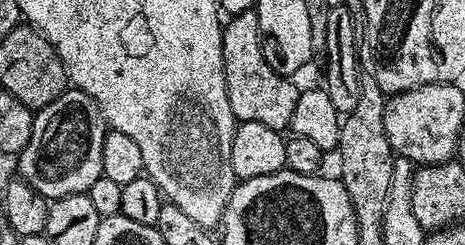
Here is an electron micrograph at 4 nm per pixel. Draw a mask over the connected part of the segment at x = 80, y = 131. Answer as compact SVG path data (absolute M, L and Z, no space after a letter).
M67 88L55 101L33 114L31 138L17 154L17 176L47 199L89 193L102 175L104 135L108 126L100 107L79 89Z

